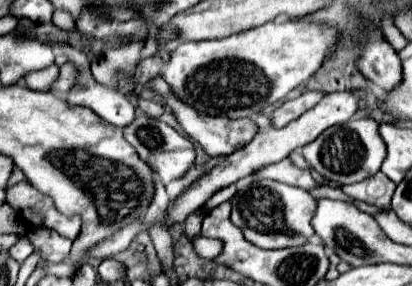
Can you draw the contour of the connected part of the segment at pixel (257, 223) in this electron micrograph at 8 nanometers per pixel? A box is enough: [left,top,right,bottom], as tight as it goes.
[232,181,316,249]

